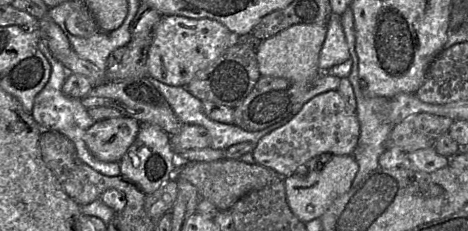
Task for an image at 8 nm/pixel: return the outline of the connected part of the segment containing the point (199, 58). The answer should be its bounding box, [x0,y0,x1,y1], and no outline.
[147,16,234,87]

